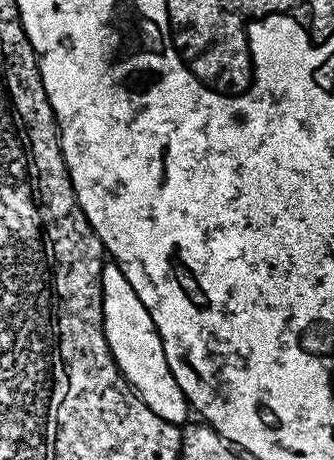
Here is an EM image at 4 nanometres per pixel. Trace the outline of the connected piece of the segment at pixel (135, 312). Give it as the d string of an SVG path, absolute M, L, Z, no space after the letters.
M106 264L101 270L101 303L105 317L105 339L111 356L134 392L163 420L172 426L181 426L191 418L191 407L183 388L179 388L175 376L171 376L171 364L167 364L167 352L163 352L163 340L151 320L151 312L143 308L143 300L135 296L135 288L127 284L127 276L115 264Z

